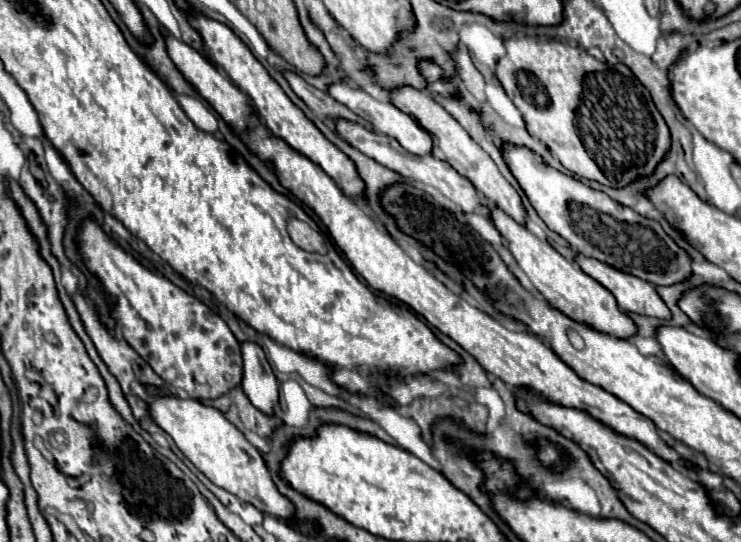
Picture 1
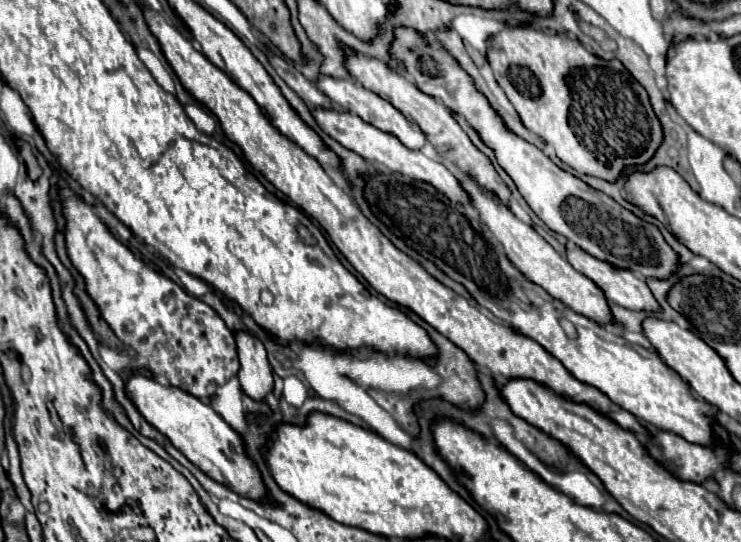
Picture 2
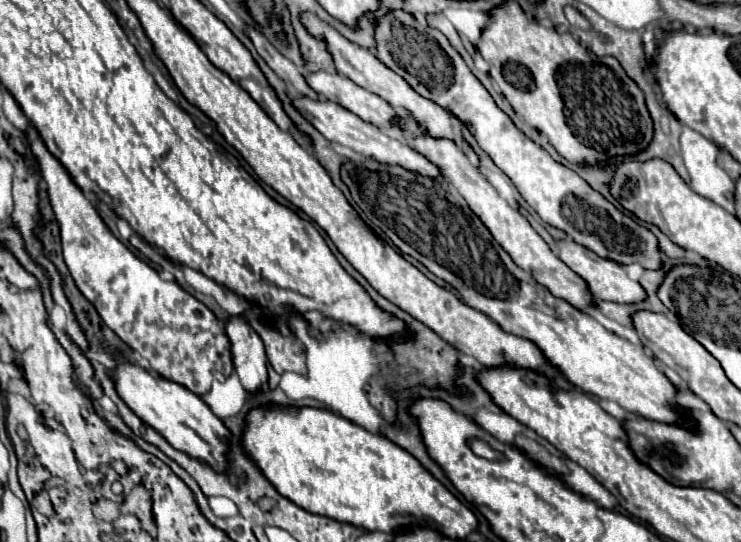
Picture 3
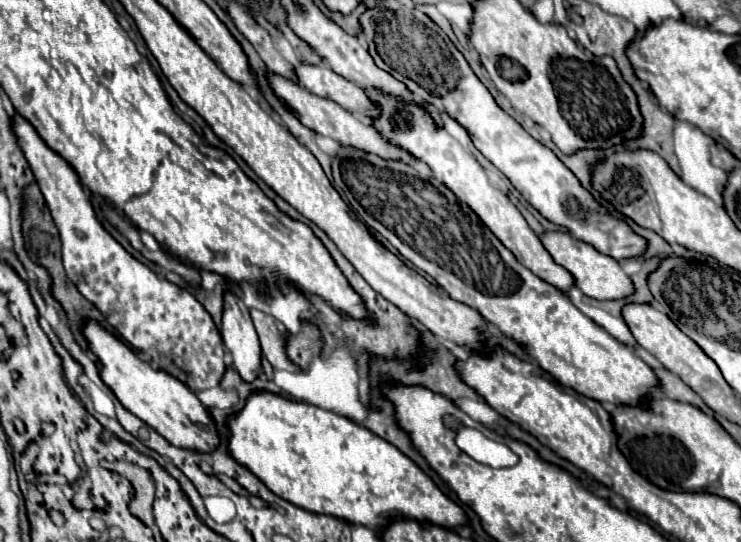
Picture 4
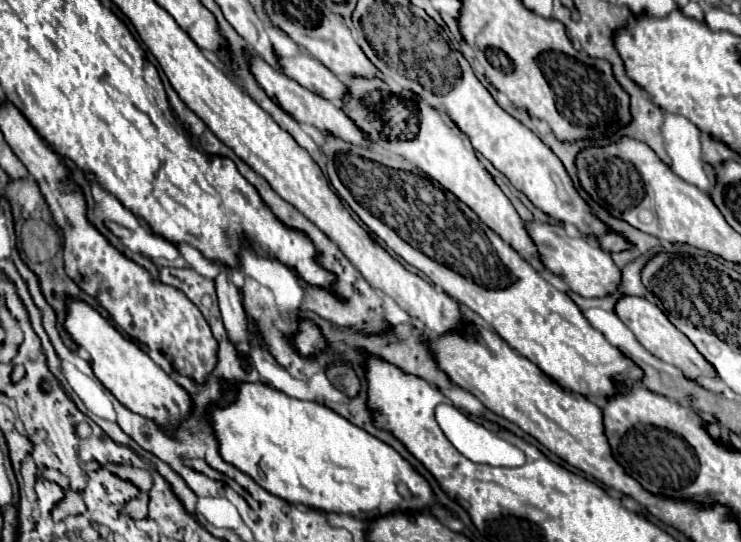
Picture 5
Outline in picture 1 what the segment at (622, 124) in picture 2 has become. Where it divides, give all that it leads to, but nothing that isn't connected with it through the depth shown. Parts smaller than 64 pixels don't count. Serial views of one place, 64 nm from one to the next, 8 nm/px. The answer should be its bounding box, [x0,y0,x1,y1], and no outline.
[496,36,670,188]

